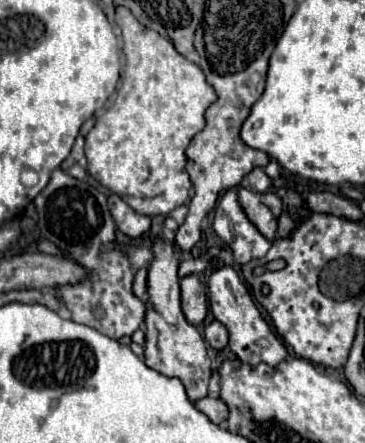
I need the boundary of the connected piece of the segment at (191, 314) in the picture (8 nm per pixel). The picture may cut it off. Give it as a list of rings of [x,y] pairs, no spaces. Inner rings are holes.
[[[188,275],[180,281],[180,291],[182,291],[182,311],[186,319],[192,325],[202,325],[208,313],[208,303],[206,303],[206,293],[204,287],[200,285],[196,275]]]

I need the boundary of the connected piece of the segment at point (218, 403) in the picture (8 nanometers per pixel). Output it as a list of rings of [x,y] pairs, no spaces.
[[[204,397],[204,399],[196,401],[194,405],[204,415],[208,415],[216,425],[226,427],[226,415],[228,415],[228,411],[226,411],[226,403],[222,403],[222,399],[218,399],[218,397]]]

